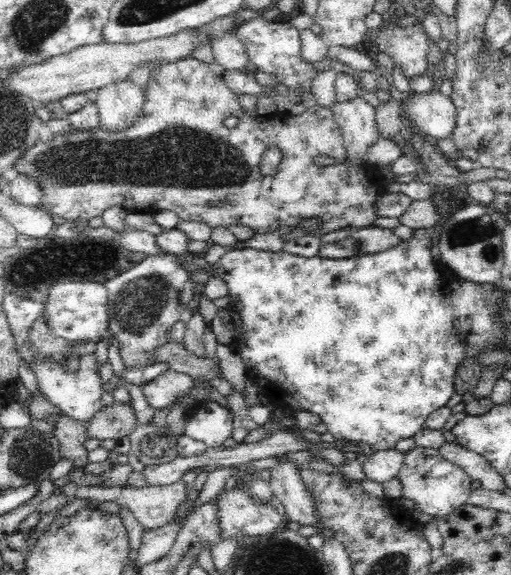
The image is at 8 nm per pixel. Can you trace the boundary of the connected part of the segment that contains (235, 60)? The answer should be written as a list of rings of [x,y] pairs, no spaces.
[[[229,32],[216,37],[211,44],[215,62],[227,71],[243,70],[249,64],[246,47]]]

